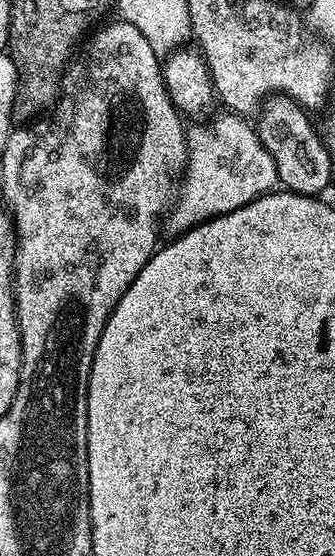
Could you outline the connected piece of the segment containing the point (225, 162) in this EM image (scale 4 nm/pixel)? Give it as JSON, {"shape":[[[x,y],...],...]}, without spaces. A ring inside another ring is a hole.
{"shape":[[[237,113],[225,114],[217,116],[218,124],[214,127],[218,143],[194,143],[189,152],[184,182],[176,197],[176,209],[168,215],[168,223],[170,219],[175,232],[189,231],[198,223],[232,213],[261,195],[269,195],[279,186],[276,161],[272,161],[268,149],[264,149],[257,130],[251,125],[249,127],[243,116]]]}

